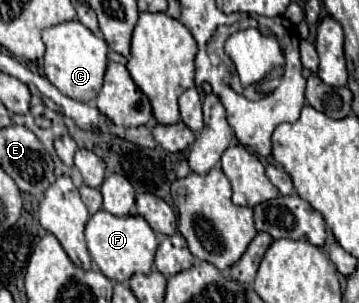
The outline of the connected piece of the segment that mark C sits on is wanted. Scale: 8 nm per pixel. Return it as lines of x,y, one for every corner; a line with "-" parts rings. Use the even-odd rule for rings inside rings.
79,20
71,22
61,22
51,28
43,30
43,42
45,42
45,62
43,70
45,76
51,84
59,88
61,94
79,100
79,102
89,102
97,98
101,84
103,84
103,74
107,70
107,52
109,46
107,42
93,34
87,26
83,26

